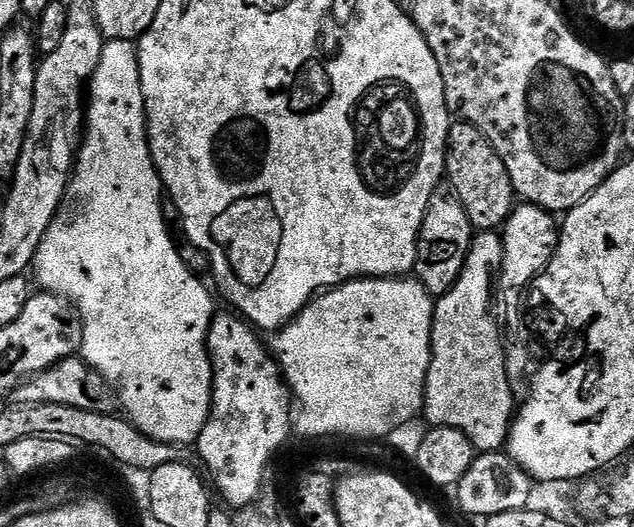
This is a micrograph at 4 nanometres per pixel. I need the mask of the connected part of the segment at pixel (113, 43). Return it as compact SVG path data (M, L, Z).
M111 39L106 42L101 50L99 63L92 79L87 84L87 106L85 108L85 130L83 142L77 152L75 170L72 172L67 188L68 202L73 202L67 210L61 209L53 218L45 236L39 241L39 249L33 258L32 274L37 274L37 283L42 292L50 295L60 295L69 300L77 308L78 316L83 320L81 325L81 345L79 355L90 367L105 379L107 384L114 388L117 386L117 395L121 398L120 410L124 418L133 426L140 429L144 435L152 439L158 439L164 443L176 443L178 445L193 445L201 434L203 425L209 416L209 406L213 396L213 363L209 360L209 326L213 324L215 310L213 311L214 292L200 283L198 276L183 265L183 257L179 257L177 245L171 229L165 223L161 212L163 188L161 175L157 166L153 163L151 149L149 148L149 130L145 124L145 102L143 101L143 89L139 77L139 61L137 60L136 46L128 39Z

